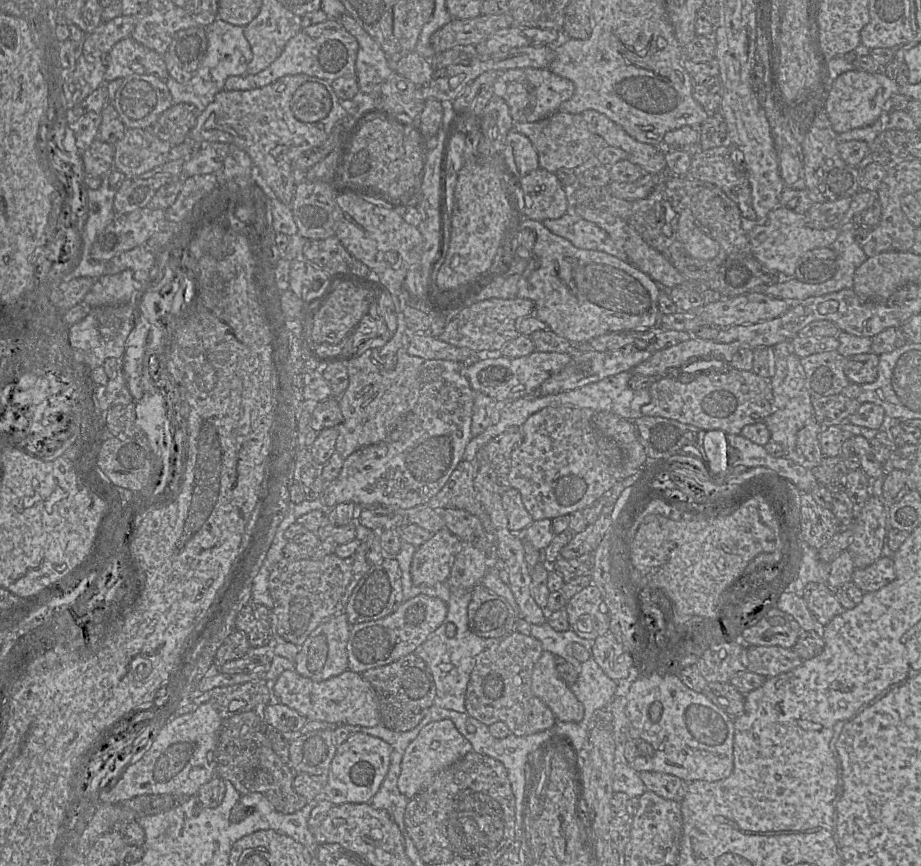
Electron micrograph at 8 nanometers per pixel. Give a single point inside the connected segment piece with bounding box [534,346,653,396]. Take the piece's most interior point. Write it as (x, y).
(587, 367)

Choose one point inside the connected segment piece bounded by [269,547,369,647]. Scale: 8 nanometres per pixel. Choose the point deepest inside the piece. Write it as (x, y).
(305, 593)

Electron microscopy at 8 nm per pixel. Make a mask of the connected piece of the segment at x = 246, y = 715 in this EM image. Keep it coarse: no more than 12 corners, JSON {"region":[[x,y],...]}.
{"region":[[260,710],[223,719],[216,776],[280,813],[309,801]]}

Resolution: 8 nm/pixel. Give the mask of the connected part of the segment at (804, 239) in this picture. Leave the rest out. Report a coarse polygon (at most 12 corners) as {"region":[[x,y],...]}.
{"region":[[779,205],[747,232],[754,257],[790,278],[837,227],[810,228]]}

